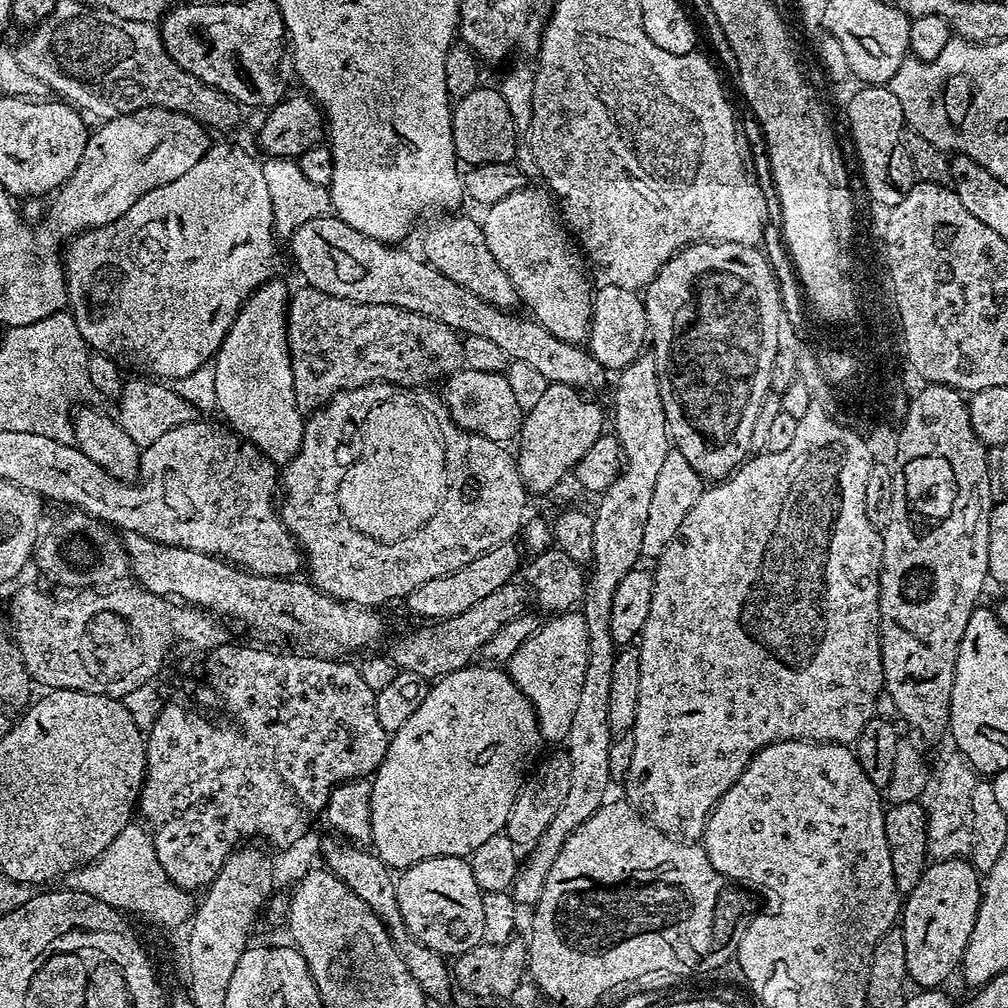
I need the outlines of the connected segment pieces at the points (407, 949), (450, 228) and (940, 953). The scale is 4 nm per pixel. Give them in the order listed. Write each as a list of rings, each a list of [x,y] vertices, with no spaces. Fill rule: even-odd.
[[[332,836],[326,837],[324,845],[320,848],[321,854],[324,855],[323,867],[347,882],[350,890],[354,890],[354,894],[358,894],[366,902],[366,906],[370,906],[380,916],[380,921],[387,926],[388,932],[392,935],[392,941],[399,948],[410,974],[414,974],[414,980],[418,982],[418,986],[424,991],[429,1001],[446,999],[451,994],[452,988],[454,989],[454,977],[450,971],[449,961],[439,952],[409,937],[408,927],[405,926],[402,918],[402,910],[398,910],[397,877],[393,869],[389,868],[375,851],[357,846],[351,840]]]
[[[460,214],[449,215],[441,219],[444,220],[441,224],[429,226],[428,233],[424,236],[423,259],[442,274],[446,274],[450,282],[458,282],[458,286],[470,290],[470,294],[490,302],[495,308],[515,309],[515,304],[521,303],[520,295],[514,282],[510,282],[506,270],[502,270],[494,254],[490,254],[490,246],[484,237],[483,227],[477,221],[475,224],[468,216],[456,215]]]
[[[957,858],[955,860],[937,860],[929,863],[925,867],[924,873],[918,878],[918,882],[914,886],[912,892],[907,893],[906,899],[902,904],[902,927],[904,929],[904,937],[906,938],[906,966],[908,974],[913,985],[919,986],[921,989],[940,988],[952,976],[952,971],[961,967],[964,959],[964,951],[970,942],[970,934],[974,934],[974,922],[978,918],[978,910],[980,909],[980,898],[982,895],[982,876],[977,872],[976,867],[972,865],[971,859]]]

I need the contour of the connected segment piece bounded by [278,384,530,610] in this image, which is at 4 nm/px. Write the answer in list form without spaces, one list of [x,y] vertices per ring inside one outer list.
[[[375,384],[339,392],[305,419],[302,446],[298,454],[294,454],[292,461],[282,468],[282,503],[278,508],[288,533],[300,545],[303,559],[306,561],[306,572],[308,568],[306,576],[311,584],[319,592],[324,592],[336,600],[373,610],[379,609],[379,604],[388,604],[391,600],[403,601],[411,592],[418,590],[422,582],[442,578],[442,574],[450,574],[466,566],[466,562],[474,562],[474,558],[494,550],[499,544],[515,541],[530,516],[530,493],[524,485],[524,479],[520,477],[515,455],[511,451],[508,453],[509,449],[498,441],[468,432],[448,418],[444,420],[444,432],[442,428],[444,497],[436,513],[413,536],[395,541],[396,552],[392,552],[391,543],[375,540],[359,532],[340,508],[338,490],[346,467],[344,448],[340,443],[348,436],[347,428],[363,429],[366,414],[370,414],[372,407],[378,403],[376,392],[378,388]]]

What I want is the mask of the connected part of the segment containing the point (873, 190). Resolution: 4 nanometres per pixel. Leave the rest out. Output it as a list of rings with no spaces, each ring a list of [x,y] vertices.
[[[860,86],[848,100],[848,132],[860,159],[860,172],[864,175],[864,188],[868,196],[884,210],[898,206],[912,185],[917,183],[916,172],[904,149],[906,121],[902,102],[894,98],[891,87]]]

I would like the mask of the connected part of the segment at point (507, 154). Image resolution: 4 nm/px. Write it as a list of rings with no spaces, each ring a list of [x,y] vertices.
[[[479,86],[466,98],[455,101],[452,109],[452,141],[457,161],[465,165],[512,162],[518,156],[518,133],[511,124],[510,112],[503,95],[495,87]]]

